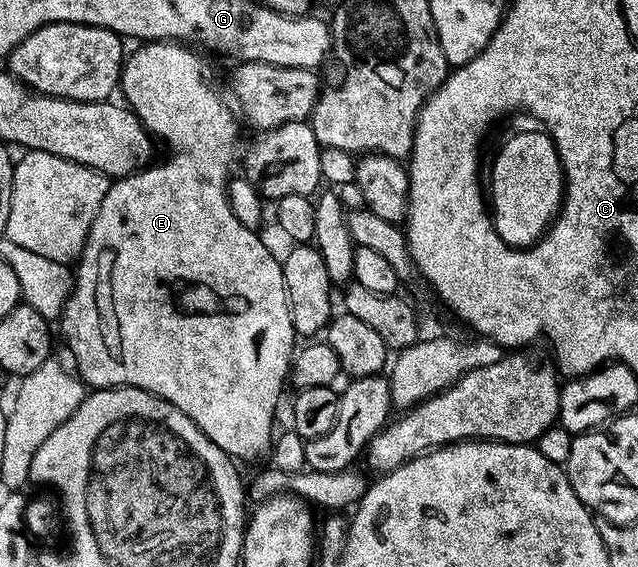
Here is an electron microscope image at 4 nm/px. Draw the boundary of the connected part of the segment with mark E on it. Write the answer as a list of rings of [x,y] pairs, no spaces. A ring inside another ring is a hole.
[[[153,41],[150,43],[143,43],[138,46],[139,50],[135,54],[128,56],[123,63],[123,72],[121,74],[121,94],[123,93],[122,100],[131,108],[137,115],[137,119],[141,119],[141,123],[146,127],[148,133],[151,134],[152,138],[158,139],[159,137],[163,141],[168,141],[171,144],[171,158],[168,159],[164,165],[158,165],[158,163],[152,163],[147,166],[146,169],[140,169],[138,173],[130,173],[128,177],[121,177],[110,182],[108,187],[108,193],[101,201],[100,209],[96,213],[96,217],[92,221],[92,226],[89,227],[88,237],[84,243],[83,251],[77,258],[77,266],[74,270],[74,289],[71,292],[71,296],[67,302],[64,303],[63,314],[61,316],[61,324],[63,323],[63,337],[67,340],[67,345],[71,348],[71,353],[75,356],[74,368],[77,370],[78,376],[82,378],[88,386],[94,387],[95,389],[110,389],[112,387],[130,387],[134,390],[144,389],[150,393],[156,393],[161,399],[165,399],[169,403],[173,403],[173,407],[177,407],[185,415],[189,415],[189,419],[193,419],[193,423],[197,423],[197,427],[201,427],[201,431],[205,431],[205,435],[209,435],[209,439],[213,439],[213,443],[217,443],[217,447],[221,447],[221,451],[225,451],[232,457],[232,459],[238,459],[240,462],[251,461],[254,457],[259,457],[268,452],[273,444],[273,432],[271,428],[275,425],[275,408],[279,405],[279,396],[283,393],[283,381],[288,380],[289,370],[291,367],[291,358],[296,352],[297,334],[293,323],[291,322],[291,308],[287,302],[287,288],[285,287],[285,279],[283,278],[283,267],[280,258],[274,257],[273,254],[267,250],[267,245],[258,236],[260,235],[256,230],[245,227],[245,223],[241,223],[241,219],[237,219],[237,215],[233,215],[233,207],[231,206],[231,200],[227,197],[227,188],[229,186],[229,178],[232,176],[231,164],[236,161],[241,153],[241,145],[239,149],[239,125],[241,126],[240,118],[237,116],[236,110],[229,104],[228,98],[218,93],[213,86],[210,85],[207,80],[211,77],[211,69],[203,62],[204,54],[196,51],[194,48],[188,47],[183,43],[176,43],[173,41]]]

